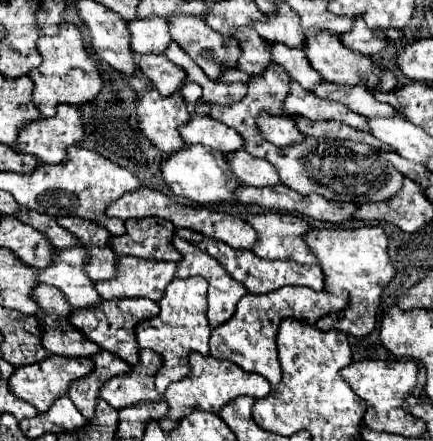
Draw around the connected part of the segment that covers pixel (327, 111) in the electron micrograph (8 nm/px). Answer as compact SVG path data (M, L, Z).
M291 81L289 99L285 101L285 111L289 111L291 115L303 115L311 121L331 121L331 119L335 119L335 121L341 121L341 123L353 127L353 129L369 131L365 117L341 107L339 103L319 99L315 93L305 91L299 83L293 83L293 81Z

